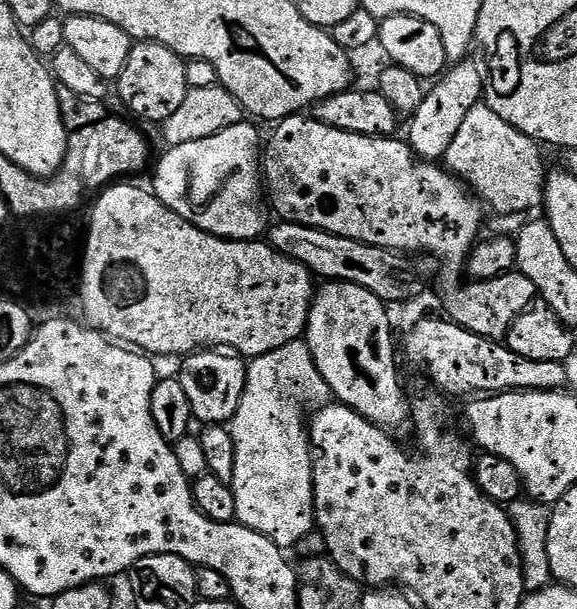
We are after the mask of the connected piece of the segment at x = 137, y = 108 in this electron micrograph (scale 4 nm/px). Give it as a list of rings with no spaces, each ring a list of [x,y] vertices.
[[[153,40],[133,43],[130,58],[126,58],[126,66],[122,66],[122,74],[114,84],[115,95],[116,92],[120,95],[121,102],[137,116],[135,119],[137,121],[149,120],[150,123],[156,124],[156,126],[163,125],[164,120],[170,118],[170,114],[174,114],[174,110],[178,110],[178,106],[182,106],[182,102],[186,102],[188,89],[185,57],[178,55],[166,46],[155,44]]]

